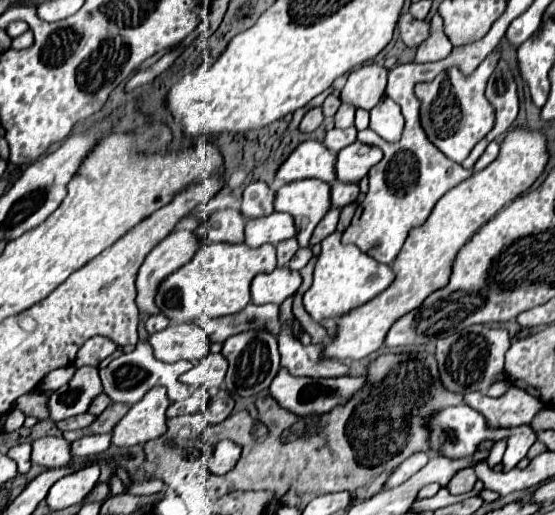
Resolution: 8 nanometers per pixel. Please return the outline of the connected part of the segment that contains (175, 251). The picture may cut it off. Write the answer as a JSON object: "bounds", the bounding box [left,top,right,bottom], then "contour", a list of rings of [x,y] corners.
{"bounds":[137,230,201,316],"contour":[[[175,230],[149,252],[137,276],[139,312],[147,316],[157,312],[153,298],[159,282],[167,278],[171,272],[175,272],[179,266],[183,266],[187,260],[191,260],[199,246],[201,246],[201,238],[195,232]]]}

